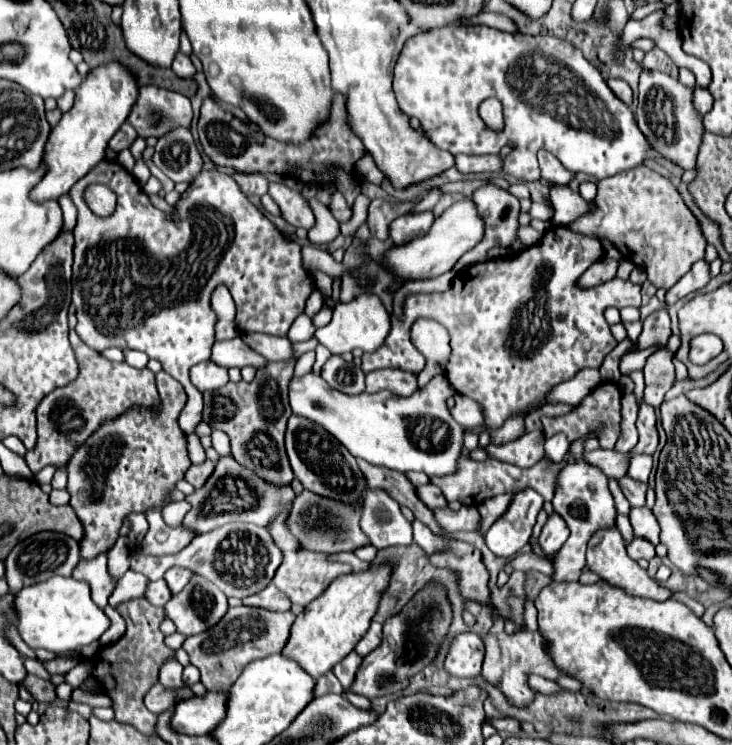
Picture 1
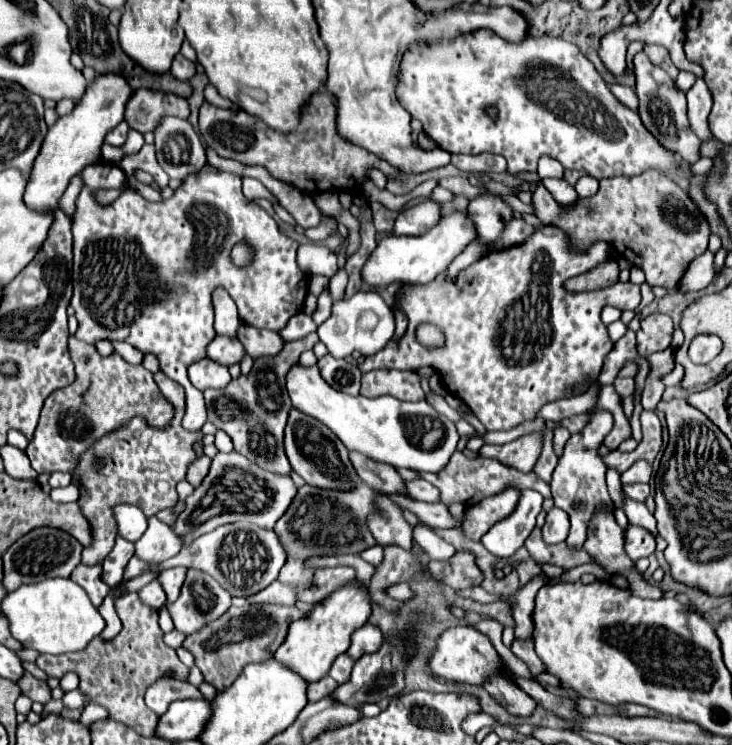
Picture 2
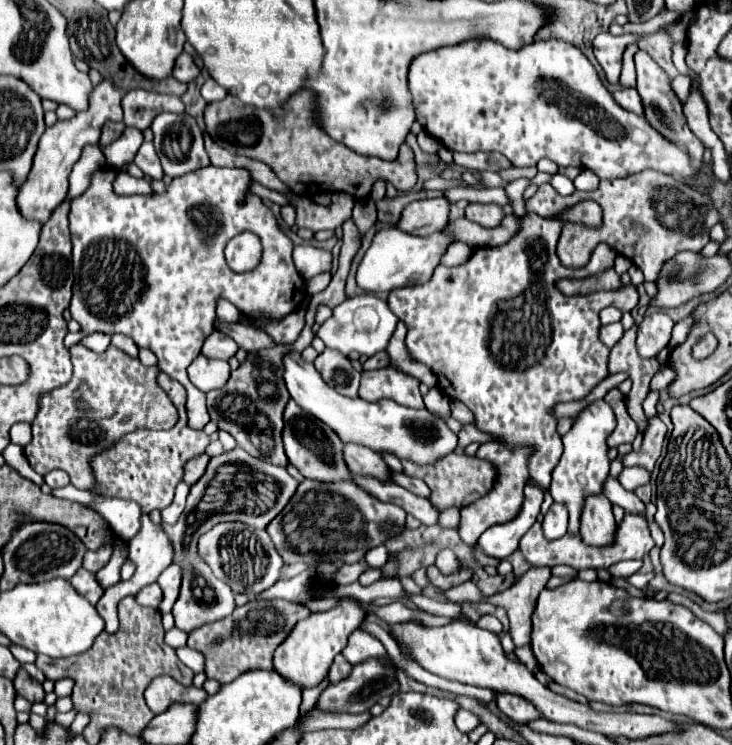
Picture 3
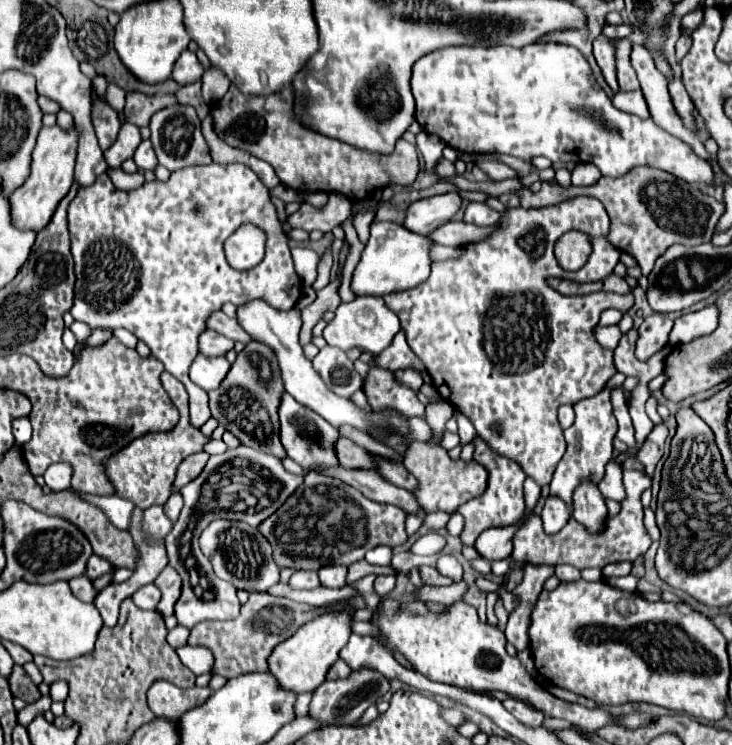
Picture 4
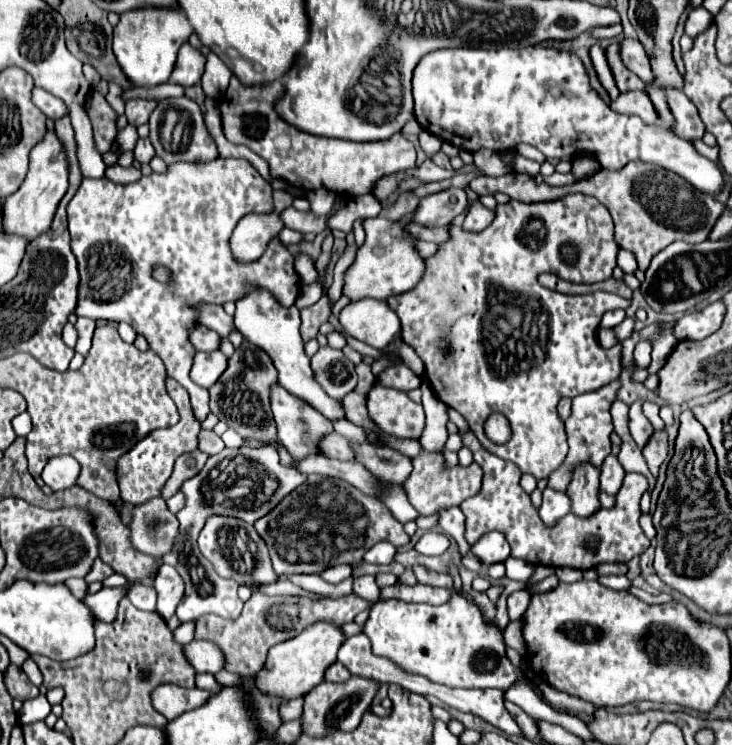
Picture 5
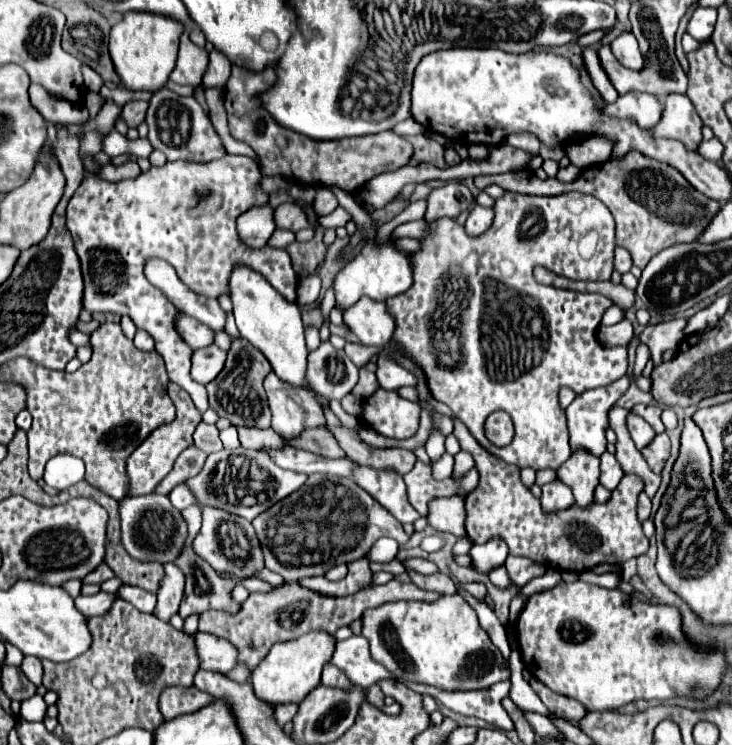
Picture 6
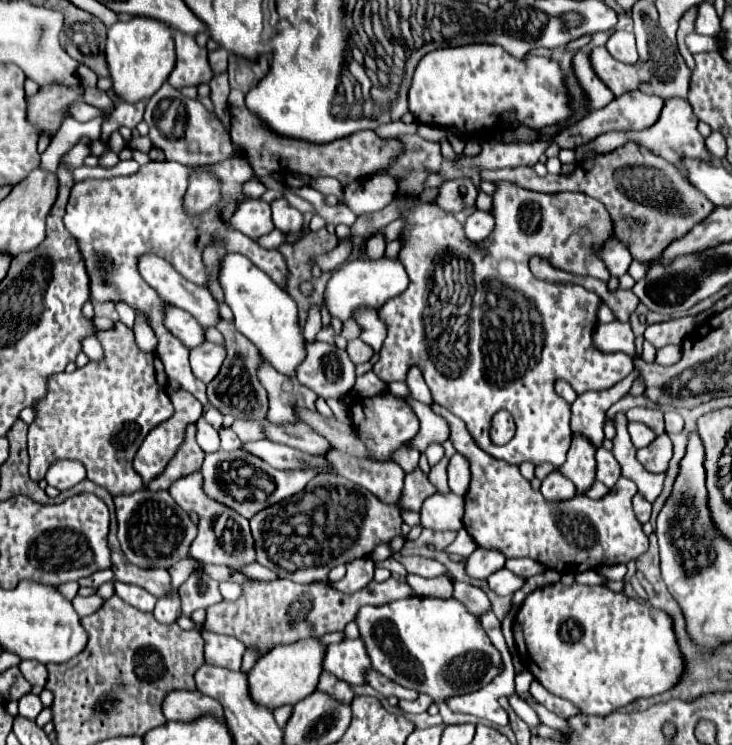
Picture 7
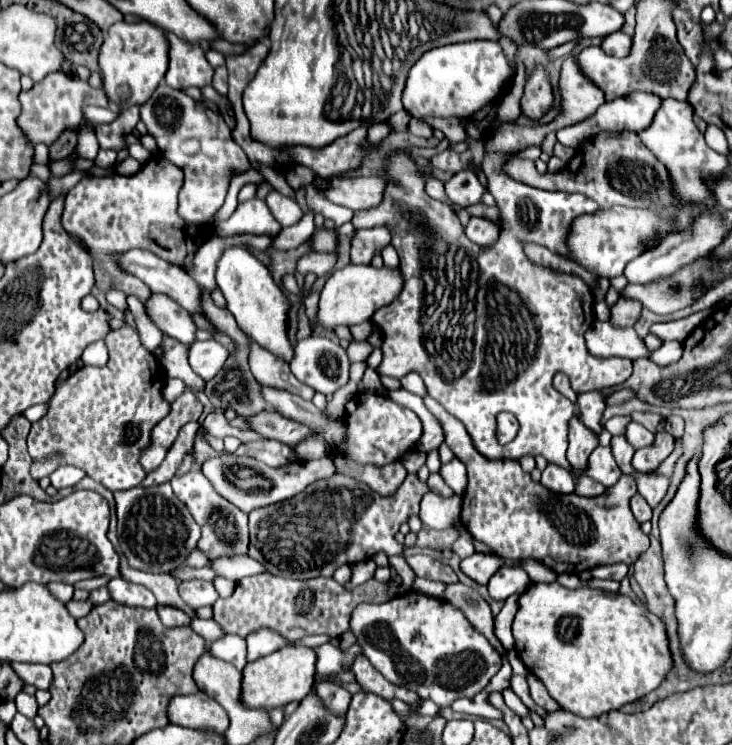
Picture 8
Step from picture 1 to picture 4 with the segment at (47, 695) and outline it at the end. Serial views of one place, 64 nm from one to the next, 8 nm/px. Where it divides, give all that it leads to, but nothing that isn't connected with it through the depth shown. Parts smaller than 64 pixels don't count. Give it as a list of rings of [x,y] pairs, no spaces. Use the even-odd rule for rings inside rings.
[[[14,666],[12,674],[10,674],[10,690],[16,698],[22,698],[26,702],[36,702],[40,698],[38,686],[28,678],[28,674],[24,672],[22,666]]]

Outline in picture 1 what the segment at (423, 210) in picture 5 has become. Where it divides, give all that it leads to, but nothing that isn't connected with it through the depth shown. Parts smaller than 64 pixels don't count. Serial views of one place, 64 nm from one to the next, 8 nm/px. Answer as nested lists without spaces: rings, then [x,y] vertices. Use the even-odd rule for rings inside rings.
[[[432,212],[400,216],[400,218],[396,218],[394,222],[390,222],[390,228],[388,228],[390,240],[394,242],[394,246],[408,244],[410,240],[414,240],[414,238],[418,238],[418,236],[424,236],[424,234],[430,230],[432,222],[434,222]]]

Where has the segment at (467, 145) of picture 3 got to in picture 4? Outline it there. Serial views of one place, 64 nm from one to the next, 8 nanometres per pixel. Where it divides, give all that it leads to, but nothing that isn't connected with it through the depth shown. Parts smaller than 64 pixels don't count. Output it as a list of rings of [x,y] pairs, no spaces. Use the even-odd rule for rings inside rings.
[[[536,42],[526,48],[496,46],[450,46],[430,52],[416,60],[412,68],[412,94],[416,98],[416,122],[424,132],[438,136],[444,144],[468,154],[508,154],[524,162],[534,156],[544,156],[554,164],[590,162],[602,176],[624,176],[636,166],[652,166],[664,170],[684,182],[708,186],[712,168],[708,160],[698,158],[688,144],[658,128],[652,120],[640,120],[634,114],[620,112],[594,80],[592,68],[580,50],[568,44]]]

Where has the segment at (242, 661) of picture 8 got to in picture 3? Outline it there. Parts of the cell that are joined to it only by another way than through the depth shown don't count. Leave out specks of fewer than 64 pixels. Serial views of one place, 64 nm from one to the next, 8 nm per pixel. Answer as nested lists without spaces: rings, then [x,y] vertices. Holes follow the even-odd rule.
[[[182,646],[176,650],[178,658],[192,670],[192,672],[204,672],[204,656],[188,646]]]

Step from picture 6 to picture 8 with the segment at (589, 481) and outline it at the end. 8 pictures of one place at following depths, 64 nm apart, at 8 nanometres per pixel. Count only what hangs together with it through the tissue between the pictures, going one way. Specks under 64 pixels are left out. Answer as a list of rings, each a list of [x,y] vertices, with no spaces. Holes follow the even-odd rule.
[[[578,414],[570,420],[570,446],[568,446],[568,462],[574,478],[580,478],[588,468],[588,456],[598,446],[598,436],[592,436],[588,428],[578,420]]]

